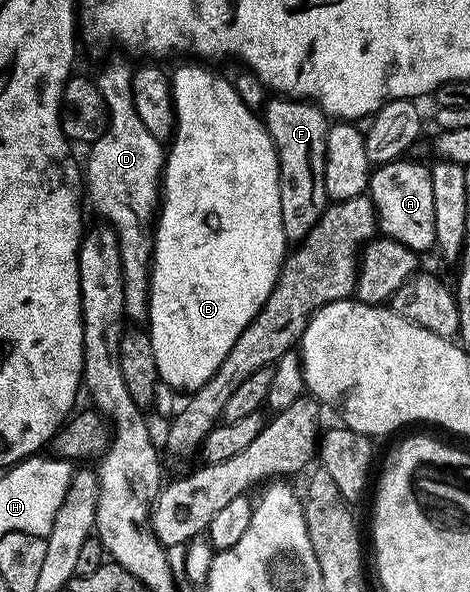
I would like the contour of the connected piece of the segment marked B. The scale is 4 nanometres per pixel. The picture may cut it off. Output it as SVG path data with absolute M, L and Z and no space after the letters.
M195 63L199 65L179 65L175 69L175 74L170 74L169 80L173 90L175 99L175 131L169 142L169 148L165 153L165 168L161 174L161 204L157 209L157 224L153 229L153 244L151 247L151 279L147 282L147 304L149 306L149 322L151 321L151 329L149 328L149 336L151 338L151 346L153 347L153 355L157 359L157 371L159 372L158 380L162 384L170 387L172 390L187 389L186 391L194 391L202 387L207 380L217 371L217 367L221 367L221 363L225 359L225 355L229 355L229 351L233 347L233 343L237 343L237 339L241 335L241 331L245 331L245 327L249 327L249 323L257 315L258 306L265 303L265 299L269 299L269 295L273 291L273 287L279 278L279 268L283 265L283 259L289 252L289 242L285 235L285 227L281 223L281 191L279 190L279 160L275 154L275 144L269 135L267 126L264 125L257 116L256 110L245 107L245 103L241 103L240 97L237 95L234 84L230 80L227 81L223 77L218 77L215 73L210 73L208 66L203 63Z

